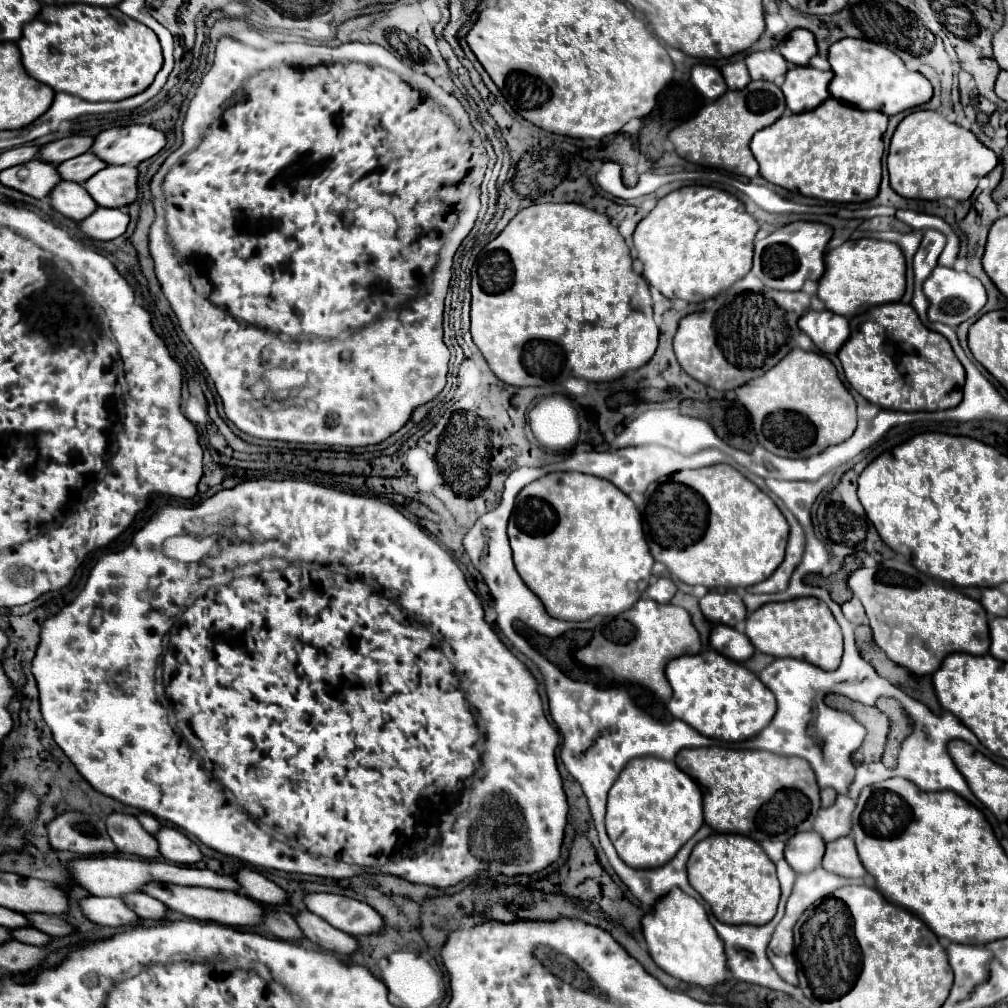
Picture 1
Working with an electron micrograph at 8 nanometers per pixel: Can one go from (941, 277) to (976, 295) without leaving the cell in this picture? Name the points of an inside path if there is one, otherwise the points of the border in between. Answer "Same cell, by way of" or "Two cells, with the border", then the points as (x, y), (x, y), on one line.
Same cell, by way of (952, 277)

